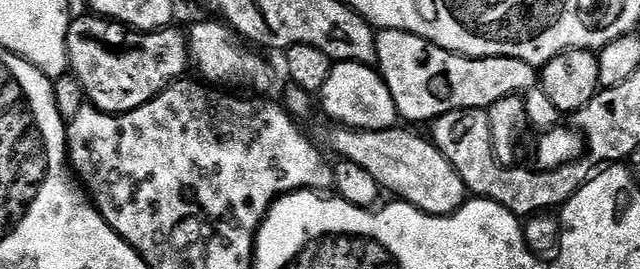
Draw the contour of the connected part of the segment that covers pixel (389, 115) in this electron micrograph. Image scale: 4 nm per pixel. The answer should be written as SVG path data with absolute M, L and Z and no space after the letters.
M337 61L330 77L318 94L318 105L324 108L332 123L350 129L391 129L397 124L396 104L383 77L372 65L359 65L353 61Z

